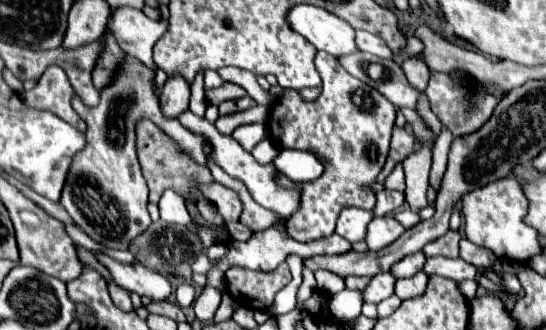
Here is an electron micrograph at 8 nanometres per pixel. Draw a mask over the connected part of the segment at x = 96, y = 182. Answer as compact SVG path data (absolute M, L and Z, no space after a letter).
M127 56L127 64L115 76L113 84L101 92L101 102L97 108L83 106L79 96L73 98L73 108L87 122L87 146L73 158L61 204L89 238L107 246L109 250L129 250L131 242L151 224L147 212L149 188L135 154L137 120L153 120L159 128L169 132L175 142L199 164L207 164L203 156L203 138L183 128L179 120L169 120L161 114L159 100L151 90L151 78L153 70L149 70L145 64L141 66L137 58Z

